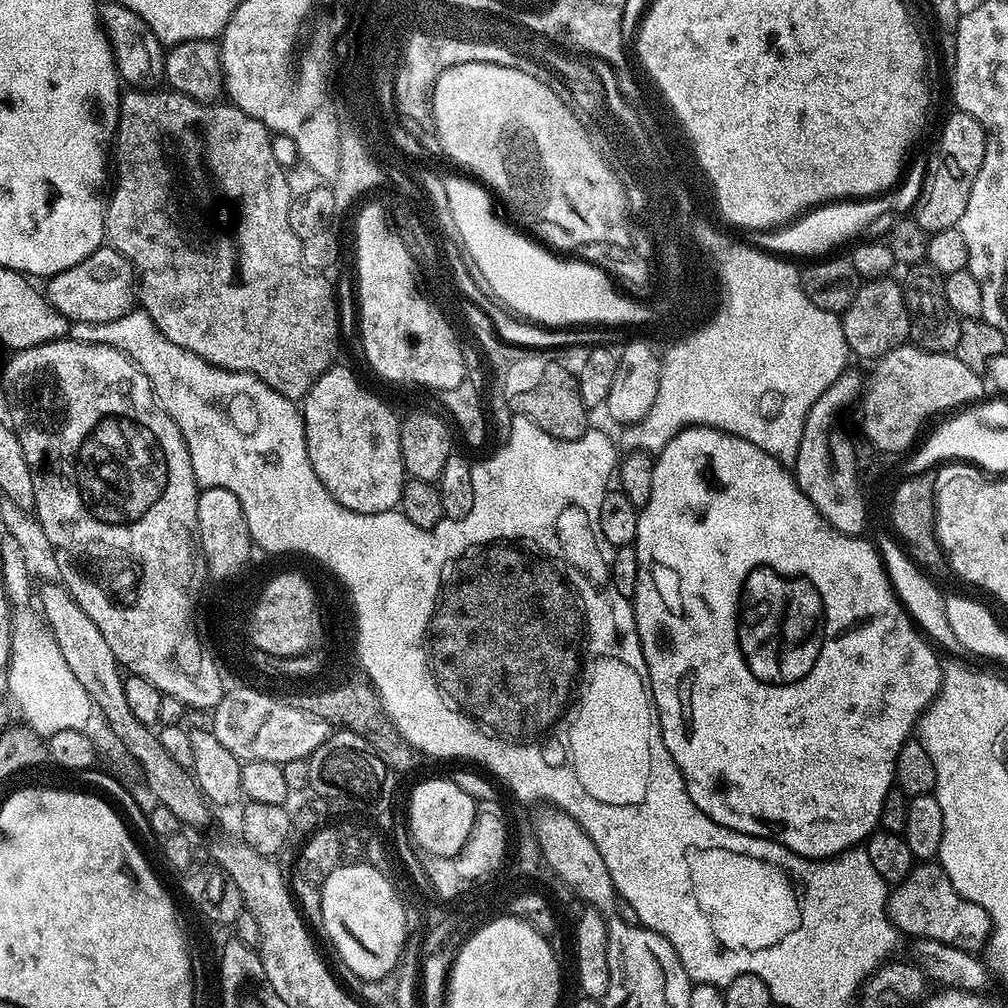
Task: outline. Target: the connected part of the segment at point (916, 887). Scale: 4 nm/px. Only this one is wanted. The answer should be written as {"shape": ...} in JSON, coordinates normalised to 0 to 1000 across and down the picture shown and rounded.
{"shape":[[[913,855],[905,866],[881,886],[881,912],[890,926],[909,929],[910,934],[926,933],[955,944],[972,946],[984,931],[984,912],[974,899],[954,891],[936,861],[929,855]]]}

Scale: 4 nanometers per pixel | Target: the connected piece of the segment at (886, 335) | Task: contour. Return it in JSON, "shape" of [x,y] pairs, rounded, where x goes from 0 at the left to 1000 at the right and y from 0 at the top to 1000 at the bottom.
{"shape":[[[884,275],[858,279],[847,300],[834,313],[836,331],[842,348],[849,354],[870,357],[883,347],[892,345],[904,334],[902,310],[898,304],[896,285]]]}

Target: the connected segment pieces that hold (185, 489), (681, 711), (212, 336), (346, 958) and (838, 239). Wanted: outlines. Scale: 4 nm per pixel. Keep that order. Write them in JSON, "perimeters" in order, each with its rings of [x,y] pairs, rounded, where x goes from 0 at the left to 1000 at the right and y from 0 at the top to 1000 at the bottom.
{"perimeters":[[[[61,335],[33,345],[21,345],[11,354],[10,358],[16,362],[16,365],[12,365],[12,369],[24,369],[24,373],[20,373],[20,381],[24,381],[24,385],[28,385],[28,369],[36,369],[36,365],[40,365],[40,369],[44,369],[44,365],[48,365],[48,369],[56,369],[56,377],[60,377],[60,385],[52,385],[52,389],[63,389],[63,405],[60,405],[60,409],[63,409],[63,413],[67,413],[67,417],[63,417],[63,429],[61,430],[60,421],[56,421],[56,429],[48,429],[48,433],[44,433],[44,437],[56,437],[57,439],[56,444],[48,444],[48,448],[52,448],[52,457],[39,457],[34,464],[39,469],[37,480],[34,481],[34,498],[36,499],[34,512],[55,545],[60,543],[62,538],[89,538],[102,541],[104,544],[110,545],[112,549],[124,554],[129,551],[129,544],[125,540],[121,540],[123,530],[145,516],[145,512],[161,496],[161,492],[165,490],[169,480],[171,480],[171,492],[173,492],[173,496],[177,496],[177,512],[196,512],[196,477],[192,470],[192,462],[188,458],[185,438],[175,420],[165,411],[165,407],[152,391],[145,371],[141,371],[141,367],[124,349],[119,349],[104,341],[86,341],[80,337]]],[[[688,423],[678,425],[650,453],[649,479],[645,485],[645,498],[641,498],[641,502],[634,505],[633,530],[629,543],[635,564],[633,565],[631,590],[626,592],[627,608],[631,611],[633,633],[637,641],[637,649],[641,653],[643,681],[647,684],[649,706],[655,712],[657,736],[661,736],[661,744],[665,744],[665,752],[669,752],[669,756],[681,776],[681,784],[685,788],[685,792],[688,792],[688,800],[692,800],[692,804],[696,804],[696,808],[700,808],[708,815],[712,815],[724,823],[732,823],[745,829],[755,829],[761,833],[770,833],[774,837],[780,838],[789,849],[798,849],[801,853],[823,853],[827,849],[840,845],[842,841],[856,838],[861,830],[870,824],[872,817],[869,816],[872,815],[873,809],[877,806],[881,785],[886,785],[891,744],[895,744],[895,740],[906,729],[913,711],[921,703],[925,693],[933,688],[933,678],[937,672],[935,655],[929,652],[930,644],[910,626],[898,606],[897,600],[890,594],[889,586],[885,582],[880,567],[878,567],[877,558],[874,556],[869,540],[864,535],[840,532],[824,524],[815,514],[815,510],[812,510],[812,506],[806,501],[804,494],[800,494],[800,490],[796,490],[796,486],[790,480],[789,471],[779,461],[773,460],[767,452],[752,446],[752,442],[740,438],[735,433],[725,433],[723,429],[717,429],[711,425]]],[[[127,89],[120,94],[119,97],[119,116],[115,122],[115,133],[113,136],[113,148],[115,147],[115,155],[113,151],[113,183],[115,179],[115,188],[110,188],[109,197],[105,202],[103,212],[103,229],[105,238],[110,245],[121,251],[125,257],[131,261],[131,268],[135,272],[137,279],[137,302],[147,314],[153,319],[153,323],[157,323],[157,327],[165,334],[169,335],[169,339],[173,339],[173,343],[181,343],[181,347],[188,347],[192,351],[196,351],[196,355],[206,358],[214,365],[223,365],[225,369],[248,369],[260,379],[264,379],[276,391],[280,391],[286,397],[295,399],[301,398],[302,392],[306,390],[312,383],[312,379],[315,379],[315,375],[324,365],[328,365],[331,358],[334,356],[333,344],[337,341],[339,328],[330,320],[330,304],[329,297],[326,294],[326,288],[323,285],[324,280],[316,273],[307,270],[299,258],[297,253],[290,254],[284,252],[286,245],[293,243],[294,233],[290,225],[286,223],[286,213],[288,212],[288,204],[292,197],[291,192],[287,189],[287,172],[281,167],[272,157],[272,149],[270,148],[271,132],[261,122],[260,119],[254,119],[251,115],[245,115],[239,109],[226,101],[203,101],[193,99],[180,91],[172,91],[170,89],[162,89],[163,91],[151,91],[152,89]]],[[[364,855],[358,857],[338,856],[323,871],[319,879],[319,899],[317,900],[316,916],[321,917],[321,925],[327,936],[333,939],[336,955],[342,956],[353,967],[361,972],[377,972],[381,967],[394,963],[401,947],[402,933],[406,929],[407,909],[401,906],[402,894],[397,892],[389,873],[383,871],[375,862]]],[[[882,189],[868,194],[855,194],[852,196],[838,196],[827,198],[820,202],[803,206],[801,210],[795,210],[791,214],[791,220],[786,226],[777,230],[763,228],[762,230],[749,231],[749,238],[759,244],[761,249],[777,252],[779,255],[806,254],[802,256],[813,256],[818,252],[825,252],[832,242],[840,238],[848,239],[852,230],[860,231],[873,212],[881,210],[881,202],[897,202],[897,194],[885,194]]]]}

